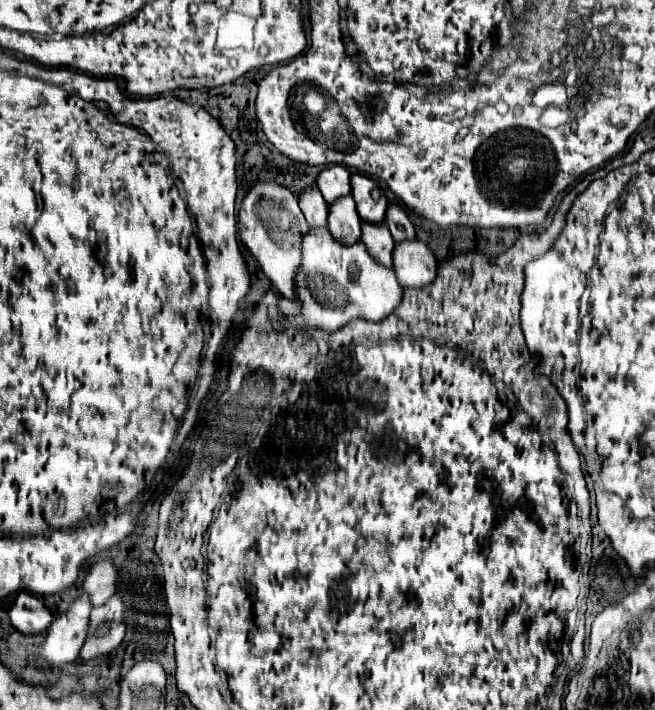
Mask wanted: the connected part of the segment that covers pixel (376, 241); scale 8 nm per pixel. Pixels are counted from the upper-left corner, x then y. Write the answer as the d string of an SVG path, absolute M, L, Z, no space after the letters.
M383 222L381 224L361 224L361 244L369 248L369 254L379 264L385 264L387 268L393 266L391 254L393 254L395 242Z

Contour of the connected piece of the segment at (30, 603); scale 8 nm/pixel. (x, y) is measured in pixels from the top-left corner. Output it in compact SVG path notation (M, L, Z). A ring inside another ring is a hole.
M19 592L9 606L9 622L21 634L43 634L53 622L51 612L47 612L45 604L27 592Z

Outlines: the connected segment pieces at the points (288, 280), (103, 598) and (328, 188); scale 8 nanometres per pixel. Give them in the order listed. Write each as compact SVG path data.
M271 180L255 182L251 186L239 210L241 242L245 244L249 254L259 262L265 276L289 300L295 300L293 278L301 262L301 240L307 232L309 226L297 204L297 196L293 196L285 186L279 186Z
M95 562L87 568L85 580L83 580L83 594L91 598L91 604L103 606L115 592L117 592L119 574L111 566L111 562Z
M329 166L317 176L317 188L321 190L321 196L325 196L327 204L333 204L333 200L351 194L349 176L349 170L343 166Z

